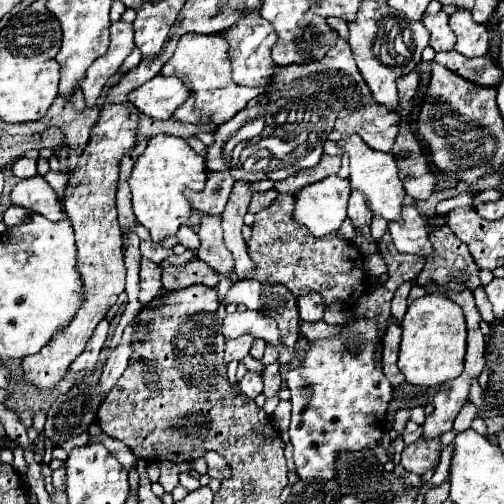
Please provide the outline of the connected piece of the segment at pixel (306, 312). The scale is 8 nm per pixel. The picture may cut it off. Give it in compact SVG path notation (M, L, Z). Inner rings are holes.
M309 292L305 296L301 296L297 300L297 308L299 308L299 316L301 320L307 320L307 322L317 322L323 318L323 298L317 294L317 292Z

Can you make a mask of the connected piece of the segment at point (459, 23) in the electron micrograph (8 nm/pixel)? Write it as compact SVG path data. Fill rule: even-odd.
M457 10L449 16L449 26L457 36L457 44L455 50L463 56L483 56L489 52L491 46L491 38L489 32L483 24L477 24L471 18L471 12L467 10Z

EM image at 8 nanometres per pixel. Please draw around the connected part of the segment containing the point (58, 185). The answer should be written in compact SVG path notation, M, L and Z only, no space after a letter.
M49 171L43 176L44 179L49 183L49 185L57 192L59 198L64 198L64 191L69 183L69 178L71 173L60 173Z

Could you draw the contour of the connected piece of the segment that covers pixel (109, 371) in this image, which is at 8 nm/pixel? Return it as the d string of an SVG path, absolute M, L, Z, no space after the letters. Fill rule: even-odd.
M137 318L125 328L123 332L123 340L121 344L111 350L107 362L105 362L105 368L103 368L103 374L101 374L101 390L103 394L107 394L119 380L119 376L125 372L127 368L127 362L129 362L129 356L133 352L133 344L131 344L131 338L133 338L133 330L135 330L135 324L137 324Z

